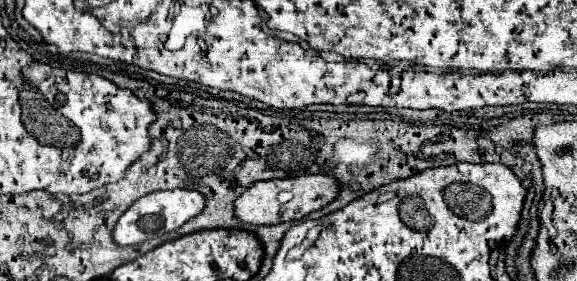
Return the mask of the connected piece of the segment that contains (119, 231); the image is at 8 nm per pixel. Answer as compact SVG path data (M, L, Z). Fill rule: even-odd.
M178 188L178 190L150 192L150 194L142 196L142 198L138 198L120 216L120 220L112 228L112 240L118 242L120 246L130 246L130 244L146 242L150 238L156 238L156 236L162 236L166 232L172 232L172 230L180 228L184 222L188 222L190 218L194 218L198 212L202 212L202 208L204 208L204 198L196 190Z

